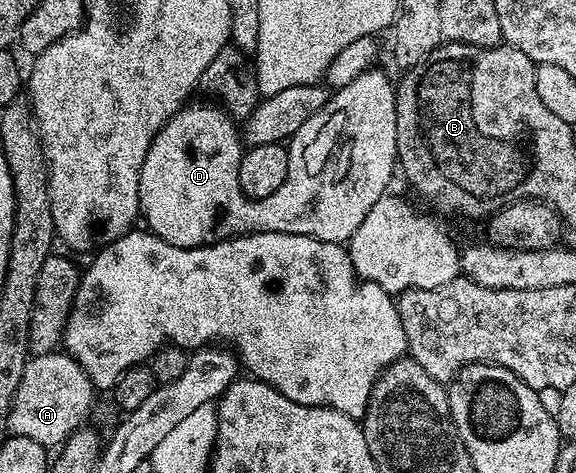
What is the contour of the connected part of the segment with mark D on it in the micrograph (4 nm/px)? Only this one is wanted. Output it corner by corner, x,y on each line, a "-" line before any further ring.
367,68
356,76
356,80
352,80
352,84
337,87
324,104
324,108
320,108
320,112
316,112
316,116
308,116
308,120
304,120
302,127
294,133
294,137
289,139
288,142
290,163
288,164
286,182
280,184
280,188
276,188
276,192
272,192
272,196
264,196
263,198
249,198
240,188
238,169
244,153
244,143
235,119
231,118
221,105
215,104
213,101
210,101
211,103
191,101
183,106
181,110
175,112
162,125
160,132
156,132
156,136
148,148
148,156
144,156
144,164
140,168
140,204
138,209
144,222
146,218
147,224
145,223
145,225
148,227
149,233
155,234
157,238
164,240
168,244
176,244
180,248
211,246
214,242
223,242
229,238
239,238
242,234
263,234
264,232
303,234
309,238
319,238
325,242
349,243
352,232
356,232
356,228
360,228
360,223
363,222
364,216
368,216
368,212
372,212
372,204
376,204
376,200
387,197
389,190
386,189
390,186
390,177
393,176
394,170
396,174
396,163
398,161
396,104
394,103
396,86
393,81
390,83
390,78
384,71
374,69
378,68

